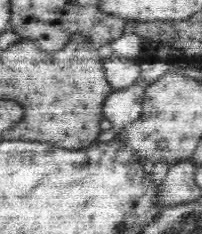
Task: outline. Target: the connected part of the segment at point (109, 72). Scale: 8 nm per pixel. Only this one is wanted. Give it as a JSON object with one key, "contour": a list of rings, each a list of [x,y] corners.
{"contour":[[[111,57],[104,59],[104,74],[108,84],[118,90],[118,88],[128,88],[129,86],[141,83],[140,65],[142,62],[137,57]]]}

